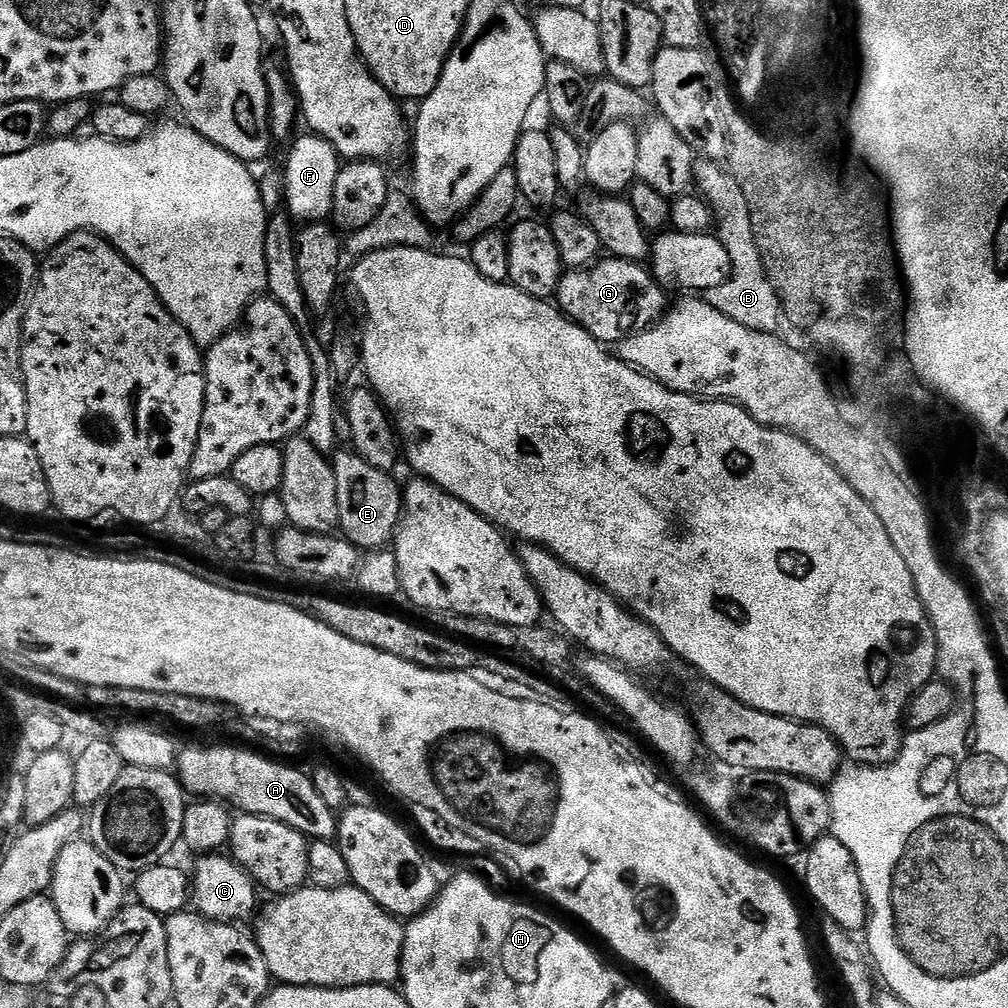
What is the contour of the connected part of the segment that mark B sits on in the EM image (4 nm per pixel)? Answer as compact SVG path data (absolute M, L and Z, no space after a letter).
M710 158L695 161L693 183L696 188L698 186L699 195L712 211L716 235L722 246L726 247L731 262L731 274L727 280L722 285L710 287L702 293L702 299L742 326L759 332L775 333L779 322L782 322L781 304L764 270L752 232L751 214L740 184L723 165Z

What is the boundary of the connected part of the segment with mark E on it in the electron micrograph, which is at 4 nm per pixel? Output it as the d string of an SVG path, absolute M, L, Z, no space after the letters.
M337 451L331 461L334 482L338 482L338 528L343 539L361 550L385 547L395 537L404 511L401 485L396 485L389 473L370 466L355 451Z

